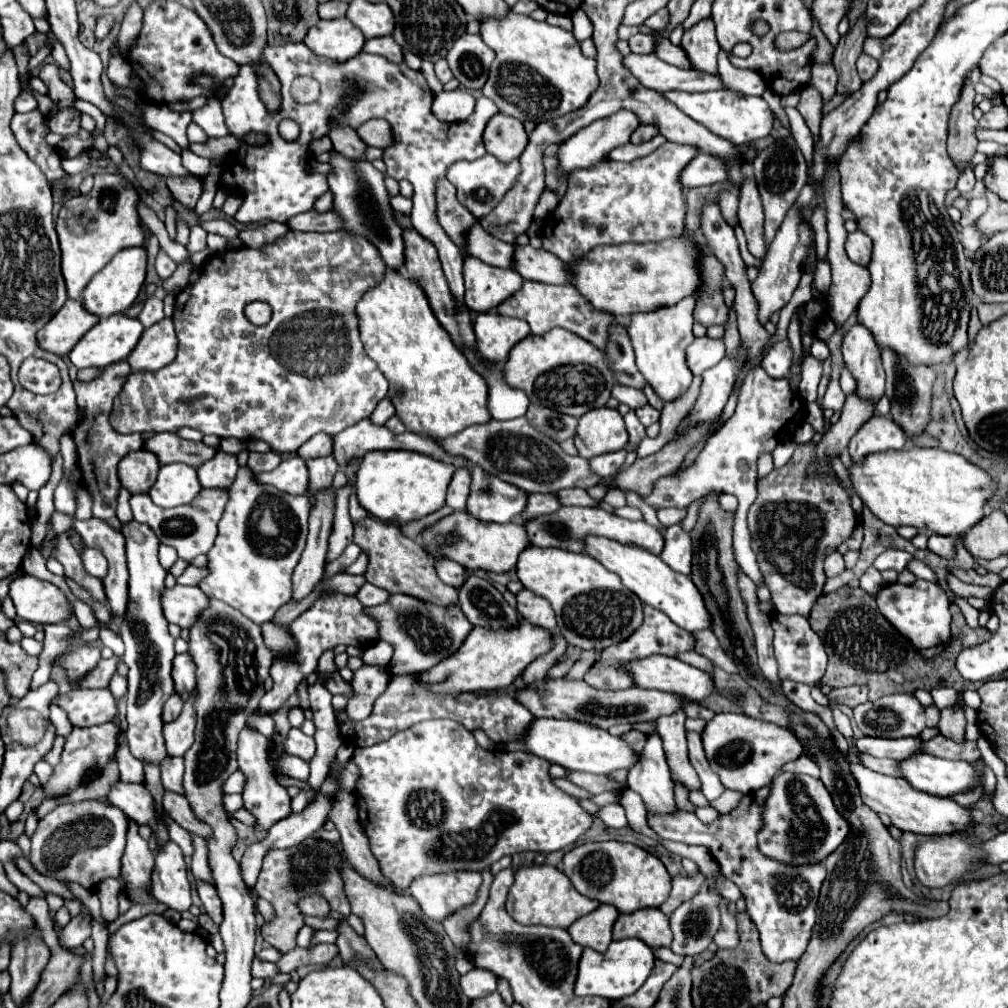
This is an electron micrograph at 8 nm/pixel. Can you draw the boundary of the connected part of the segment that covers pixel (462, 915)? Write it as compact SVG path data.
M484 868L484 870L482 870L482 878L484 878L484 882L482 882L482 886L480 886L480 890L478 890L476 902L474 902L472 906L464 906L464 908L456 910L456 914L450 914L450 916L442 922L446 934L452 938L454 946L456 946L458 950L462 950L464 944L468 944L468 932L466 932L466 928L468 928L468 924L476 918L476 914L480 914L480 910L484 908L484 904L486 904L486 900L488 900L488 890L490 890L490 884L492 884L492 878L494 878L494 876L492 876L492 870L490 870L490 868Z

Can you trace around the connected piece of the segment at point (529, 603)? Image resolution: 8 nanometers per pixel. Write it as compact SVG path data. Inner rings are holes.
M526 588L516 598L518 598L516 610L520 612L522 618L532 622L532 626L540 626L540 628L546 628L546 630L554 630L556 628L554 610L544 598L536 596L534 592L530 592Z

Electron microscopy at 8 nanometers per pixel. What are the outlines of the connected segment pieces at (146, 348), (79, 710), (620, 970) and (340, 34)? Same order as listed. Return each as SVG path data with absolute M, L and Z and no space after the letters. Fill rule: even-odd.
M164 318L140 336L140 342L126 362L132 366L132 372L156 372L176 358L176 346L174 324L170 318Z
M72 688L68 694L62 694L56 698L56 704L66 710L70 722L78 728L86 728L86 726L96 726L96 724L106 724L112 722L118 716L118 708L116 708L116 698L110 692L110 688L100 688L100 690L92 690L92 688Z
M638 938L612 942L604 954L592 948L584 948L580 966L578 966L578 978L576 978L574 992L578 996L602 996L608 1000L620 1000L624 996L634 994L646 982L652 968L654 968L654 952L650 946L646 946Z
M340 18L320 20L312 30L308 30L304 44L318 56L346 62L362 50L364 40L364 34L348 18Z

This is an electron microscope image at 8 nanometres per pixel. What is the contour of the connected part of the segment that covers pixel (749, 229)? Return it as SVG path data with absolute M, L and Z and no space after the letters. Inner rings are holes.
M752 176L744 178L744 186L740 186L740 190L738 190L738 200L740 200L738 220L748 238L748 250L752 256L764 258L764 254L766 254L766 246L764 246L764 238L762 238L764 214L762 214L760 194L756 190L756 180Z

